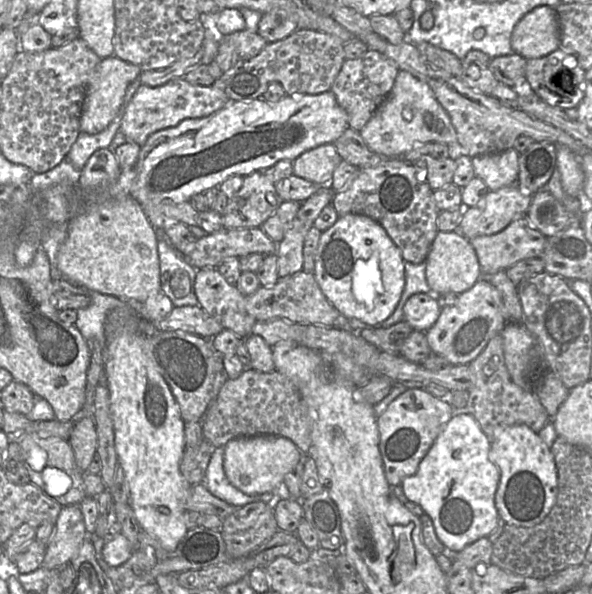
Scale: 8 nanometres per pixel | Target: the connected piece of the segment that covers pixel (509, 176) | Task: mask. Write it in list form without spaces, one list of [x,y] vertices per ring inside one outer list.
[[[514,148],[499,153],[479,155],[471,159],[475,177],[480,178],[489,191],[516,184],[518,153]]]

